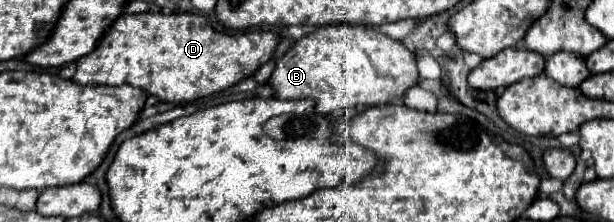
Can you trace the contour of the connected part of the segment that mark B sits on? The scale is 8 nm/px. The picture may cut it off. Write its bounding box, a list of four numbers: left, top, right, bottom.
[268,24,418,114]

